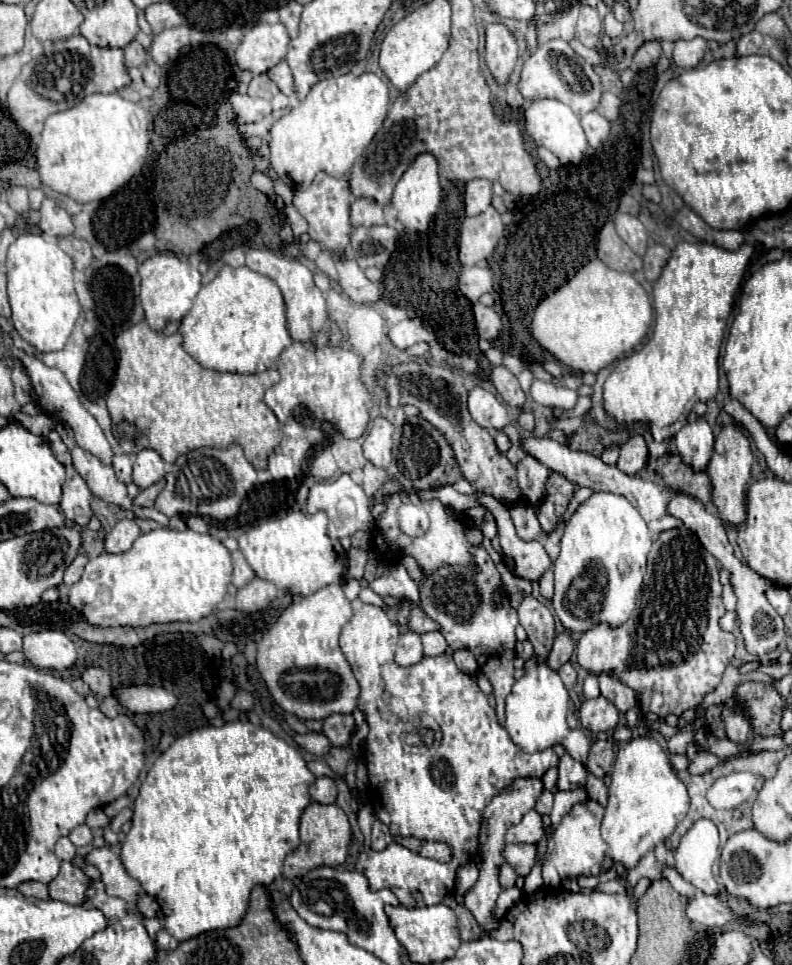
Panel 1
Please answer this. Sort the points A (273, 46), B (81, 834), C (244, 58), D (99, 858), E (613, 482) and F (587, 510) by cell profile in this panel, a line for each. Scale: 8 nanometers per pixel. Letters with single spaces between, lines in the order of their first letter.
A C
B
D
E
F

